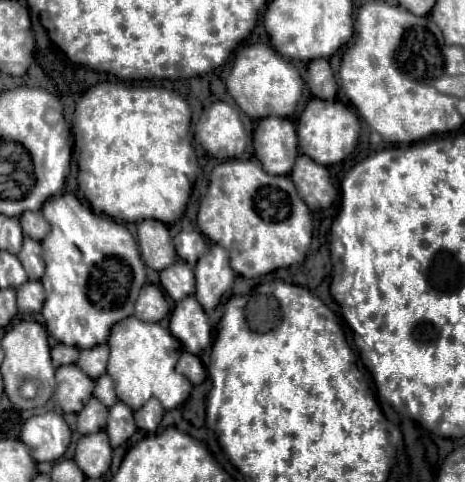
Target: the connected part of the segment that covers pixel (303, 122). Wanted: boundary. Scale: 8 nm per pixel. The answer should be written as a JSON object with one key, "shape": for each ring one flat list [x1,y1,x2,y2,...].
{"shape":[[311,99,297,121,299,151,321,165,335,165,355,149,359,139,359,129,361,129,359,117,351,107,343,105,341,101]]}

